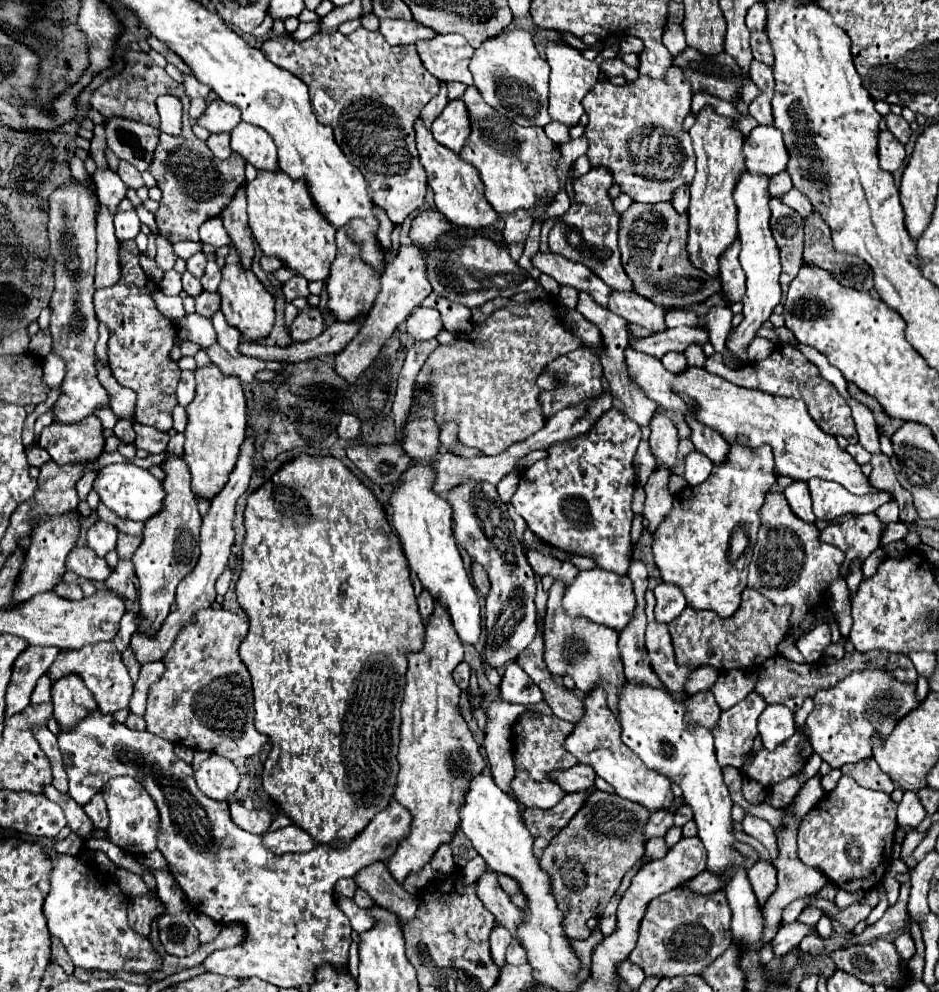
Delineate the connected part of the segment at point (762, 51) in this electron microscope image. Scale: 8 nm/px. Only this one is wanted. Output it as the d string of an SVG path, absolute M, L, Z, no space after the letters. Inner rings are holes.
M766 30L758 32L756 38L752 38L752 54L756 60L764 62L764 64L774 64L774 52L772 52L772 46L768 44L768 36L766 36Z

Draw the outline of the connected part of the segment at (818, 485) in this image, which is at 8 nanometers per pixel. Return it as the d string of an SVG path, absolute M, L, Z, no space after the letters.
M812 478L806 482L812 496L812 510L818 520L836 520L844 514L868 514L892 500L888 492L872 492L866 496L854 496L836 482Z

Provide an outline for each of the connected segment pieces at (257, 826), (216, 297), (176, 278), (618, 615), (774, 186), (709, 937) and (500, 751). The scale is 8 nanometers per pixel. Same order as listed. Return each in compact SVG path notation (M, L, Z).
M230 802L232 822L250 834L262 834L272 824L272 816L266 810L246 810L238 802Z
M204 290L194 300L196 300L196 314L200 314L204 318L212 318L214 312L220 310L220 294L218 292L206 292Z
M174 269L164 272L159 288L168 296L179 295L182 291L181 274Z
M602 568L580 572L564 594L564 610L568 616L584 616L616 632L628 626L628 622L634 616L634 608L636 608L636 596L632 590L632 580L628 580L628 576L620 576L616 572L608 572Z
M782 171L780 174L776 174L776 176L770 178L770 194L772 194L774 198L782 196L782 194L788 192L790 188L792 188L792 180L790 180L787 171Z
M678 886L660 898L652 900L640 926L638 944L628 956L630 962L638 964L646 976L690 976L702 972L712 964L728 944L728 924L732 912L722 890L708 896L696 896L684 886Z
M496 692L494 700L486 708L486 738L484 748L490 762L490 772L494 782L512 796L510 782L514 778L514 762L512 762L512 742L510 742L510 726L514 720L526 710L526 706L506 702L500 692Z

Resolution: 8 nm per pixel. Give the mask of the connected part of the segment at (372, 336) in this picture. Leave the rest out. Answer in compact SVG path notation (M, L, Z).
M400 244L396 259L392 264L388 264L388 268L382 276L382 292L378 294L372 310L368 312L366 320L362 322L360 332L340 354L336 354L334 370L348 384L356 384L356 380L364 374L364 370L376 360L384 342L392 336L392 332L398 328L398 324L404 322L406 316L412 314L412 310L418 308L422 304L422 300L432 292L432 286L426 280L424 254L415 244Z

